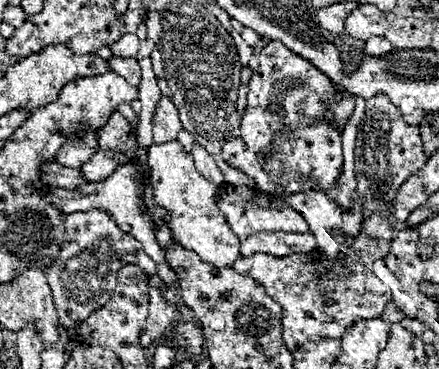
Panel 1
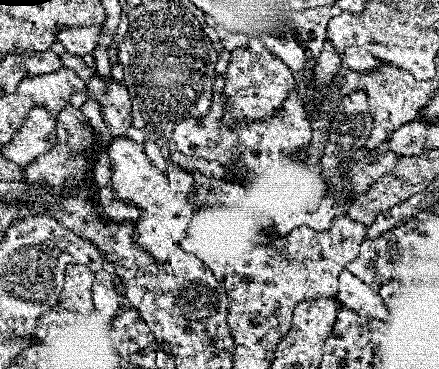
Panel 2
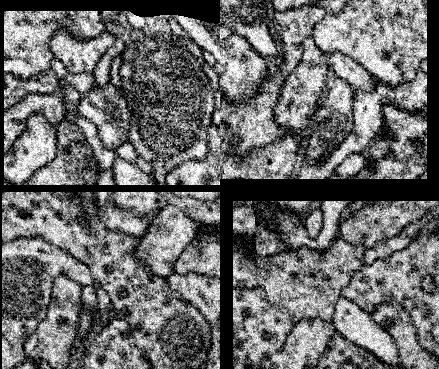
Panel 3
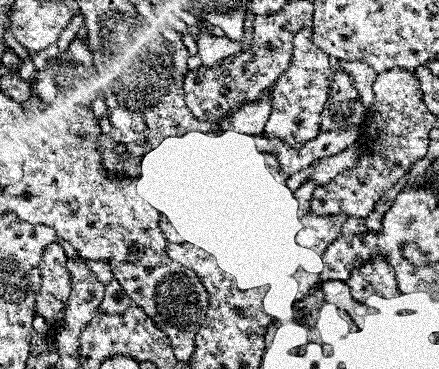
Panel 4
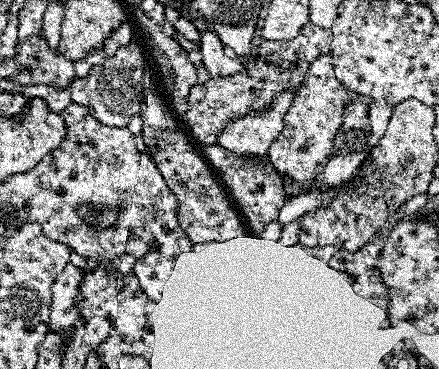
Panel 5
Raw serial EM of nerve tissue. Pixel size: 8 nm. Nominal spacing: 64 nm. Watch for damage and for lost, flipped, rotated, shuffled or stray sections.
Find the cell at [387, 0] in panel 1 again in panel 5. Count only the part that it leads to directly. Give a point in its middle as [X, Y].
[324, 6]

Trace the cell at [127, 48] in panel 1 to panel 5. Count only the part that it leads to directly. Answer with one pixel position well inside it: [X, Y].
[89, 19]

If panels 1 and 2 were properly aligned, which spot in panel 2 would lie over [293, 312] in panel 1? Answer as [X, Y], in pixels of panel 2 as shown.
[241, 296]

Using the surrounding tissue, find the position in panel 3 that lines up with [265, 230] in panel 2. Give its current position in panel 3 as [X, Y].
[264, 251]

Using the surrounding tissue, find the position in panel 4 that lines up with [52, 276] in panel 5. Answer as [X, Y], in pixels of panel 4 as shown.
[33, 258]

